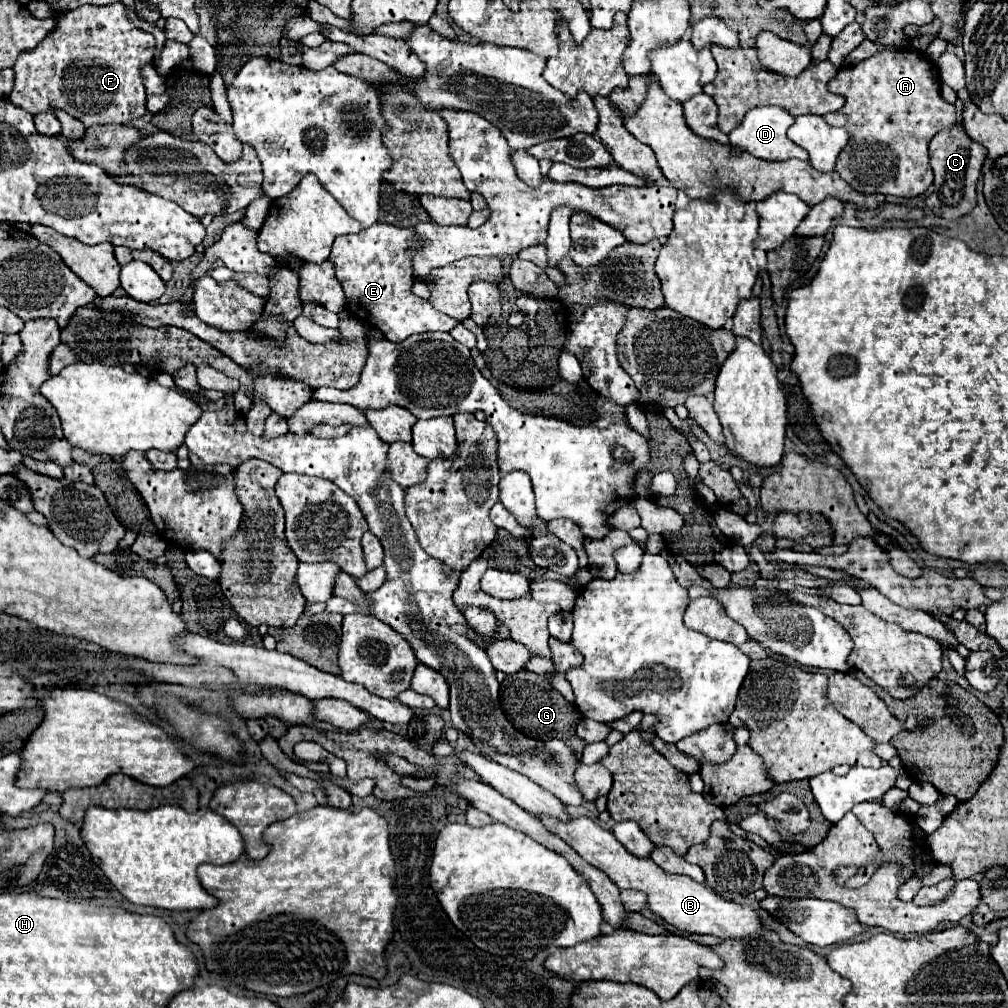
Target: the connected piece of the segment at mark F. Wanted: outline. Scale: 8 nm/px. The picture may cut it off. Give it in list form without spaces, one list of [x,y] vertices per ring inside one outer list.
[[[123,2],[105,6],[79,6],[77,10],[59,16],[55,28],[33,50],[23,50],[15,62],[15,88],[9,100],[23,110],[37,114],[53,108],[63,108],[79,118],[85,126],[93,124],[129,124],[147,112],[147,94],[143,86],[143,66],[153,62],[153,34],[137,28]]]

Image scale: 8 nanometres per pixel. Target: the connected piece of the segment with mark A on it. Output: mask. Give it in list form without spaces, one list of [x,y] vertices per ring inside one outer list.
[[[905,48],[905,50],[897,50],[897,52],[891,52],[891,50],[883,50],[883,52],[877,52],[875,56],[855,64],[855,66],[847,66],[847,68],[841,68],[839,74],[829,82],[829,90],[833,90],[835,94],[841,94],[845,96],[845,106],[837,112],[831,112],[831,114],[825,114],[823,118],[833,124],[833,126],[843,126],[849,134],[851,134],[851,140],[849,144],[843,148],[841,156],[837,158],[837,172],[841,172],[841,176],[845,176],[845,180],[849,180],[849,184],[853,184],[853,188],[857,188],[859,192],[865,192],[865,194],[873,194],[873,192],[879,192],[879,194],[893,194],[893,196],[903,196],[903,198],[913,198],[913,196],[919,196],[923,194],[931,184],[933,184],[933,170],[929,166],[929,154],[927,154],[927,146],[931,142],[931,138],[941,130],[941,128],[949,128],[955,124],[955,106],[953,104],[947,104],[941,94],[939,94],[939,74],[937,74],[937,66],[921,52],[917,50],[911,50],[911,48]]]

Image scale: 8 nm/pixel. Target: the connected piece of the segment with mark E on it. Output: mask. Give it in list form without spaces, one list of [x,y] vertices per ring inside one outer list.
[[[375,222],[371,228],[365,228],[357,234],[339,236],[331,250],[335,276],[345,290],[351,314],[365,324],[377,326],[391,342],[401,342],[419,332],[449,332],[459,324],[455,318],[431,308],[427,300],[413,296],[411,260],[405,252],[411,246],[411,240],[413,228]]]

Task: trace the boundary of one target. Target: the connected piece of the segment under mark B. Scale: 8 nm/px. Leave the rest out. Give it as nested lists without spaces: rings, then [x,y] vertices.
[[[539,816],[539,822],[545,824],[549,832],[563,838],[571,848],[575,848],[577,854],[581,854],[589,864],[603,870],[615,884],[619,884],[621,890],[635,888],[645,892],[647,906],[657,916],[677,926],[679,930],[697,932],[697,934],[715,934],[721,938],[757,938],[765,934],[765,928],[761,926],[757,912],[753,908],[729,902],[717,896],[707,886],[691,880],[689,876],[665,872],[653,860],[631,854],[619,840],[615,840],[615,836],[607,828],[599,826],[589,816],[571,816],[567,822],[557,820],[553,816]]]

